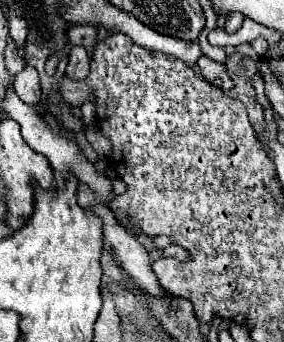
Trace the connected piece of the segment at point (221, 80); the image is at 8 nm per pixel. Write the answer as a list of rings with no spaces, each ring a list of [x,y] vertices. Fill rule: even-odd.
[[[201,57],[197,61],[197,69],[199,69],[199,75],[205,79],[205,81],[211,81],[211,85],[223,89],[223,91],[229,91],[233,87],[233,81],[229,79],[227,75],[227,69],[225,65],[221,63],[215,63],[211,61],[209,57]]]

